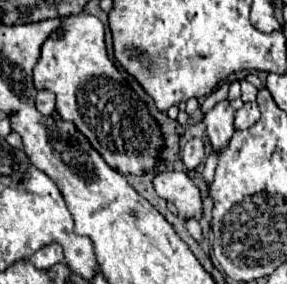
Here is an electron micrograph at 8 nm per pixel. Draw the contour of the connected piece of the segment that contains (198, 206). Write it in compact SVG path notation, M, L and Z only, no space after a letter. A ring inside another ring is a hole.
M179 171L159 173L155 175L153 185L159 197L163 197L165 201L171 201L177 207L179 217L183 221L189 221L189 219L201 221L203 217L201 191L187 173L179 173Z

